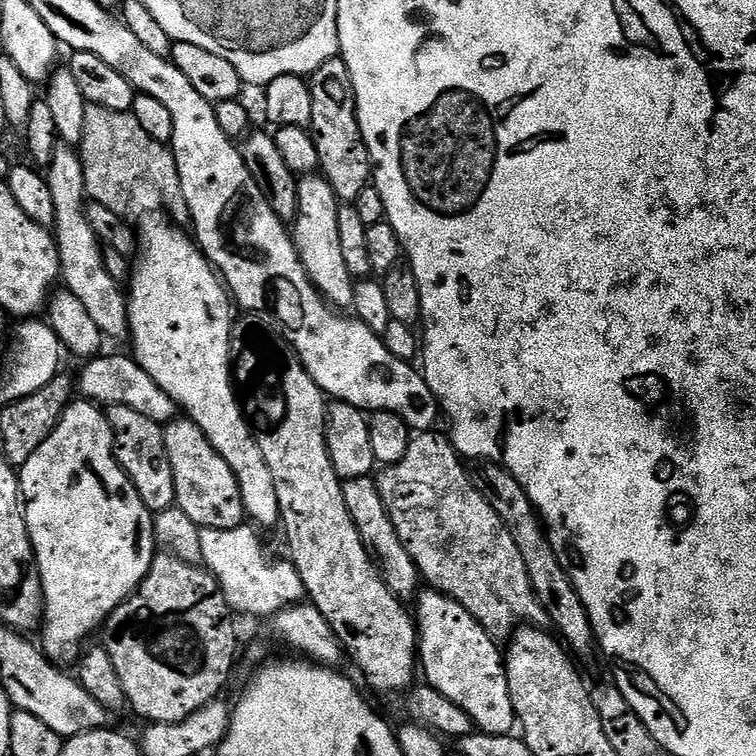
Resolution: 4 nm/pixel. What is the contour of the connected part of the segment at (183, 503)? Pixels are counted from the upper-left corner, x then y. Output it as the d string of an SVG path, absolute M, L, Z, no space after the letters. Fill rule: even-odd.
M177 418L163 425L163 430L166 454L174 474L175 507L181 508L200 529L230 530L241 527L246 520L244 503L238 478L234 478L234 470L226 466L226 458L222 458L222 454L210 446L206 434L202 434L193 420Z

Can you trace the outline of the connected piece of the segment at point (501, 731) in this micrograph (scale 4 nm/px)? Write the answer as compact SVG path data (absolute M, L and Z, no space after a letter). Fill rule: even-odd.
M424 590L415 597L414 623L418 637L418 664L425 676L427 687L438 690L454 706L458 706L472 719L473 725L479 731L495 736L507 736L517 727L516 711L512 708L510 686L508 685L508 669L505 657L498 649L497 641L492 639L487 631L475 618L465 610L457 600L454 600L435 590Z

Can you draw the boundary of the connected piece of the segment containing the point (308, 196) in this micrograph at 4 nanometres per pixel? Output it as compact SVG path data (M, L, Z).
M309 174L296 185L298 206L294 221L294 239L296 253L306 271L310 282L320 291L320 295L329 304L340 310L352 307L354 298L354 277L346 270L346 261L342 259L342 245L338 235L338 210L341 201L320 174Z

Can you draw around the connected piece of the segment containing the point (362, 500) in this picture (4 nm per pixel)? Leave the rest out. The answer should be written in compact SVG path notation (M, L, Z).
M371 475L355 477L353 480L345 479L343 485L342 498L346 498L346 510L350 510L350 518L362 538L362 546L366 546L370 558L380 571L380 577L401 602L411 601L421 587L422 577L406 546L402 546L398 530L394 530L394 522L378 494L375 479Z

